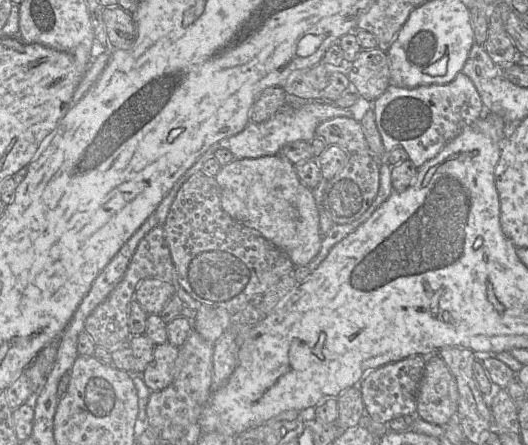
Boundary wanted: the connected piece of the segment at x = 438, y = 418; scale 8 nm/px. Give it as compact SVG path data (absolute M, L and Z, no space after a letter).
M417 354L417 355L425 355L424 359L426 360L426 365L419 386L416 416L428 423L444 426L452 418L456 416L456 412L458 409L458 388L455 378L451 371L449 370L446 363L444 362L444 360L439 355L436 356L432 356L430 354Z

